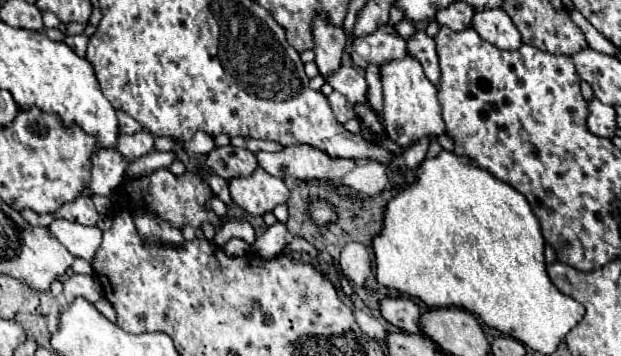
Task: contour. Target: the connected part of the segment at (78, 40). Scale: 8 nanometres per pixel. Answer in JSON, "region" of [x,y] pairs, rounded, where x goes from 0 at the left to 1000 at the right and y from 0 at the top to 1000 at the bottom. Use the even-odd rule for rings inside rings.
{"region":[[[124,96],[124,101],[108,101],[105,124],[124,152],[124,157],[137,157],[140,152],[140,118],[143,107],[137,96]]]}

